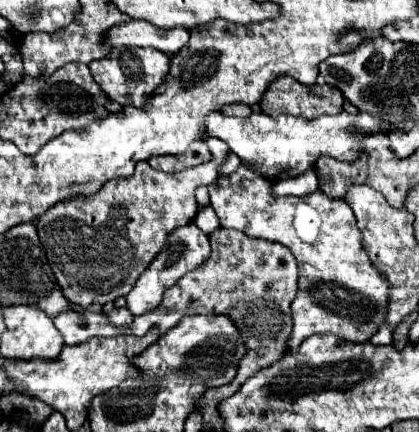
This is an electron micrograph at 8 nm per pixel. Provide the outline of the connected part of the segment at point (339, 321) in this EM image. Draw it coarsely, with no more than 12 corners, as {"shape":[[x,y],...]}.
{"shape":[[240,163],[208,185],[222,227],[298,261],[288,349],[364,343],[388,281],[342,199],[276,197]]}

